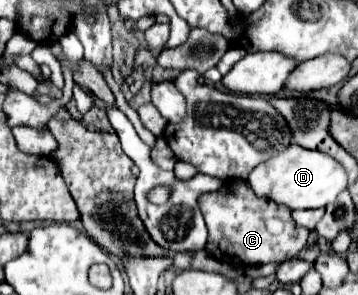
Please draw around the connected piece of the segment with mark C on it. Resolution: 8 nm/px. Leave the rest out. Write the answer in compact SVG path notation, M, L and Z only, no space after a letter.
M224 184L222 190L200 198L200 210L210 232L206 252L220 262L236 266L292 260L306 246L310 236L310 230L300 228L292 222L290 210L286 206L280 206L266 198L258 198L248 184Z

